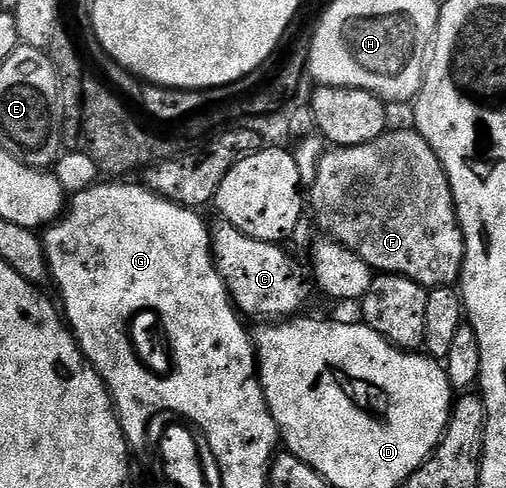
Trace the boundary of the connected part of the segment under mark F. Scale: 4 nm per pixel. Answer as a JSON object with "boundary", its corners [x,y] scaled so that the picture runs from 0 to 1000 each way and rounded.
{"boundary":[[[812,260],[806,262],[791,262],[785,270],[781,266],[763,268],[739,291],[717,295],[715,299],[700,299],[698,303],[658,301],[654,307],[648,307],[656,311],[644,314],[634,324],[632,338],[625,344],[625,363],[617,369],[613,434],[625,441],[625,459],[640,473],[634,477],[646,490],[658,492],[664,500],[672,500],[678,508],[692,512],[700,520],[708,520],[708,529],[715,529],[715,537],[723,537],[723,545],[731,545],[737,559],[800,566],[848,594],[858,590],[889,590],[907,584],[909,555],[917,535],[917,482],[901,445],[897,398],[889,389],[889,373],[881,365],[881,348],[874,340],[866,316],[858,316],[858,307],[850,307],[850,291],[842,291],[842,283],[834,283],[830,270],[816,266]]]}

